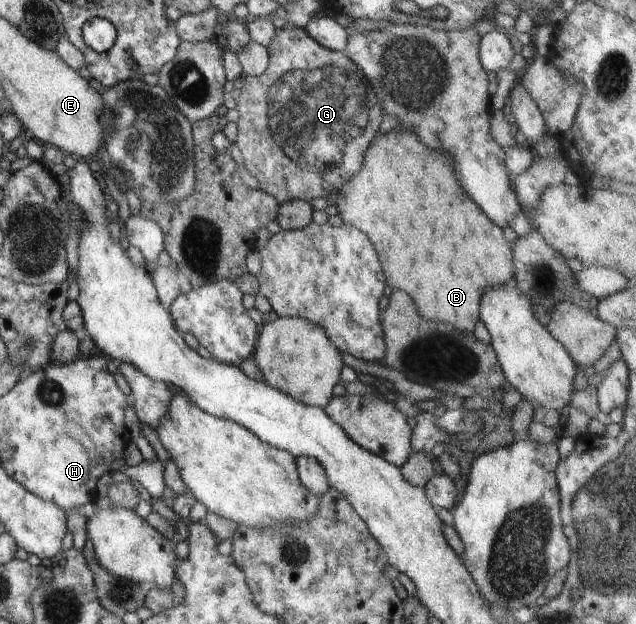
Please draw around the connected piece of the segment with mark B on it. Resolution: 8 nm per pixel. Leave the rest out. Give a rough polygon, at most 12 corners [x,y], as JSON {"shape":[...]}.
{"shape":[[375,136],[337,190],[388,284],[472,332],[514,277],[450,158]]}

